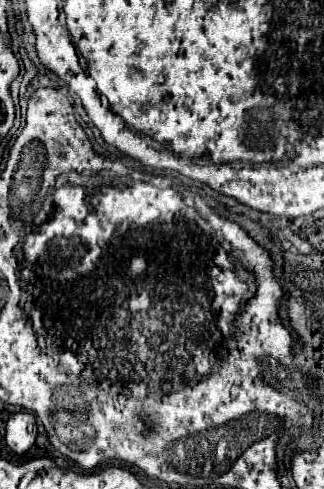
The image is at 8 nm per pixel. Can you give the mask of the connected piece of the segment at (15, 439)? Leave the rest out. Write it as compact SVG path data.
M16 413L6 423L6 443L18 455L30 451L30 447L36 443L36 433L36 419L32 413Z

